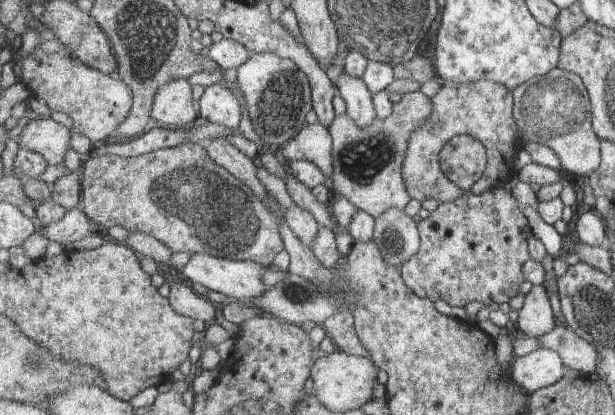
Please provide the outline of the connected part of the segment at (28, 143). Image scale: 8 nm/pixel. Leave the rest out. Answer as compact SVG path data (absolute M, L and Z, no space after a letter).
M31 116L18 142L20 149L40 153L50 165L61 165L71 148L71 130L50 116Z

